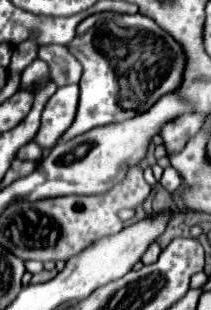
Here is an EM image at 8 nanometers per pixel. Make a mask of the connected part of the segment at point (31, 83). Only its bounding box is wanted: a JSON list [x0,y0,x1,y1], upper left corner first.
[21,60,50,90]

